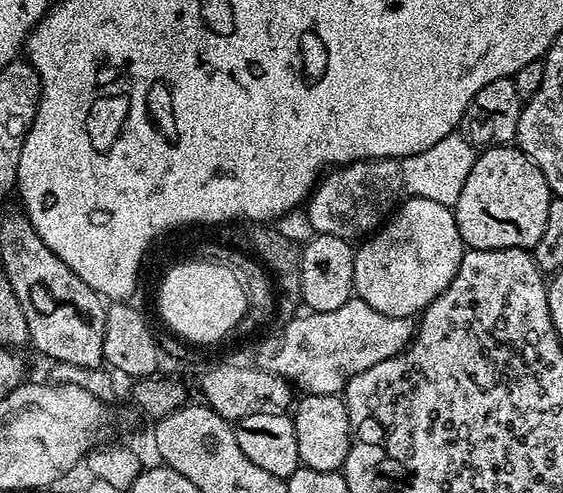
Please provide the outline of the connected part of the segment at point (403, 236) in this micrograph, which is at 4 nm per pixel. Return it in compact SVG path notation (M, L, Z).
M405 197L394 213L354 250L355 297L386 316L412 318L448 289L465 252L456 215L435 200Z

